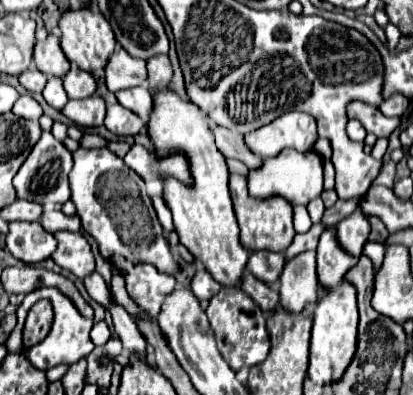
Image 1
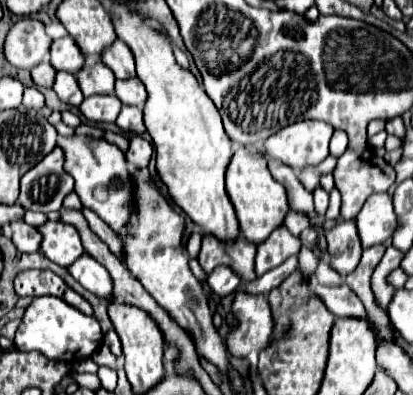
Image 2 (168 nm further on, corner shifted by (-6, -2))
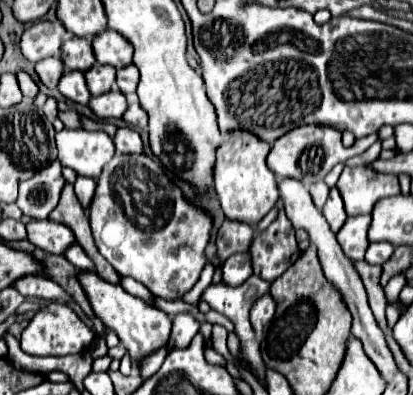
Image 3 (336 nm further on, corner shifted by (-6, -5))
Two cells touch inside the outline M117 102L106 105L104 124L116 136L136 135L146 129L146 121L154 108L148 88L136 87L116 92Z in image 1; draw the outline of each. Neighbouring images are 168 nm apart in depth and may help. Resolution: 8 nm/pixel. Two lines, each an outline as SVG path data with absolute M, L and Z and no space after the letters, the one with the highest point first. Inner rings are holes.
M148 88L123 89L123 91L116 92L115 95L117 102L120 102L125 109L132 111L140 119L149 120L154 108L154 100Z
M120 102L106 105L104 124L116 136L136 135L146 129L146 121L125 109Z

